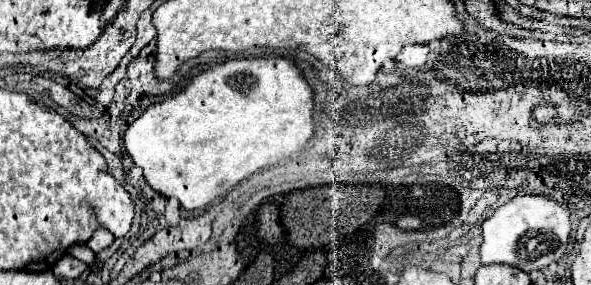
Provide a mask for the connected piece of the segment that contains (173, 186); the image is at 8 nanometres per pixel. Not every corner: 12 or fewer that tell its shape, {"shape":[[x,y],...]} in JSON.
{"shape":[[228,60],[128,126],[150,188],[198,210],[302,150],[292,60]]}

